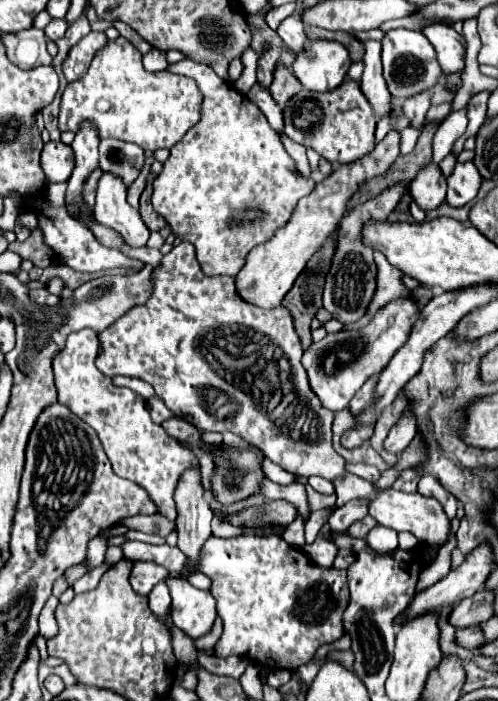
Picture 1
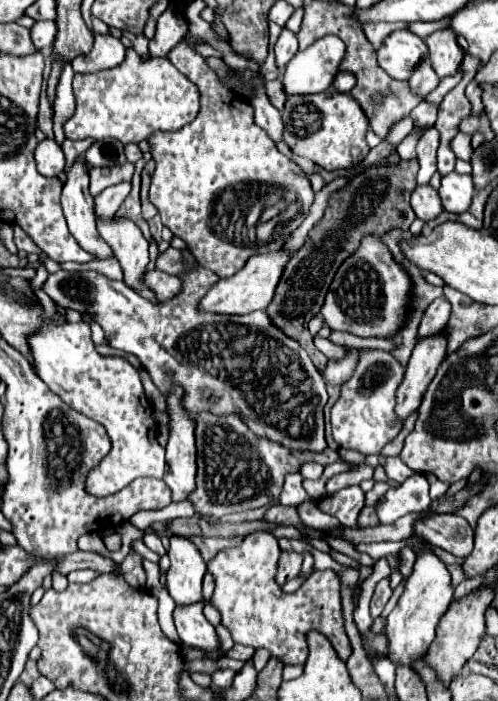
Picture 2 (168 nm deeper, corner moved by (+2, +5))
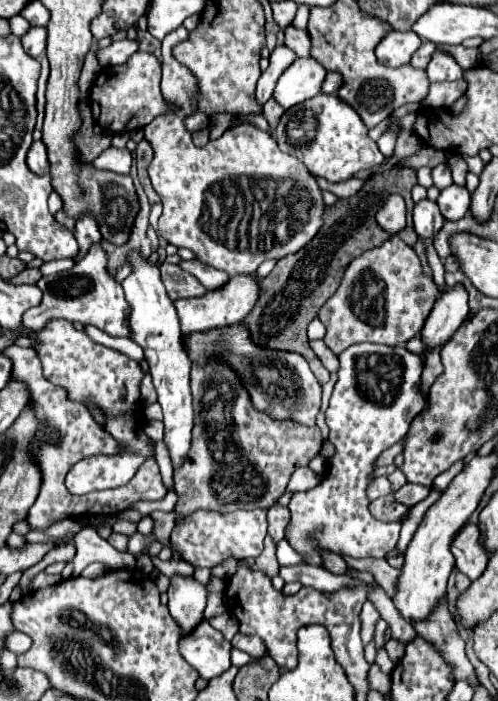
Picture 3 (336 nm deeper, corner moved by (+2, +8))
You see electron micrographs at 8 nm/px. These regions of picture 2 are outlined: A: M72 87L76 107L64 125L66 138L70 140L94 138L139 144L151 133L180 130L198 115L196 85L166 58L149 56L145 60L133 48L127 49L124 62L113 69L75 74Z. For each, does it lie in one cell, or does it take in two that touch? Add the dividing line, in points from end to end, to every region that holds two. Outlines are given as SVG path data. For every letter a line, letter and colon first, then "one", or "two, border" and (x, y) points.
A: one

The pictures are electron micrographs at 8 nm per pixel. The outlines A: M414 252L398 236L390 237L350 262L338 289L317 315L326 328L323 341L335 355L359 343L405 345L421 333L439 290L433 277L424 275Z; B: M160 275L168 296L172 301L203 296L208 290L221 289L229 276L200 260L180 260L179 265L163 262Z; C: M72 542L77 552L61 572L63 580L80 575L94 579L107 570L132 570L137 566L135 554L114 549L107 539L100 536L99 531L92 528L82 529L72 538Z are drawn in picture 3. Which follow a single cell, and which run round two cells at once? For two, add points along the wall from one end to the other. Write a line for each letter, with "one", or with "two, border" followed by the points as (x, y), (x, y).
A: one
B: two, border (178, 265), (191, 273), (207, 290)
C: two, border (107, 569), (99, 561), (93, 561), (81, 574)

